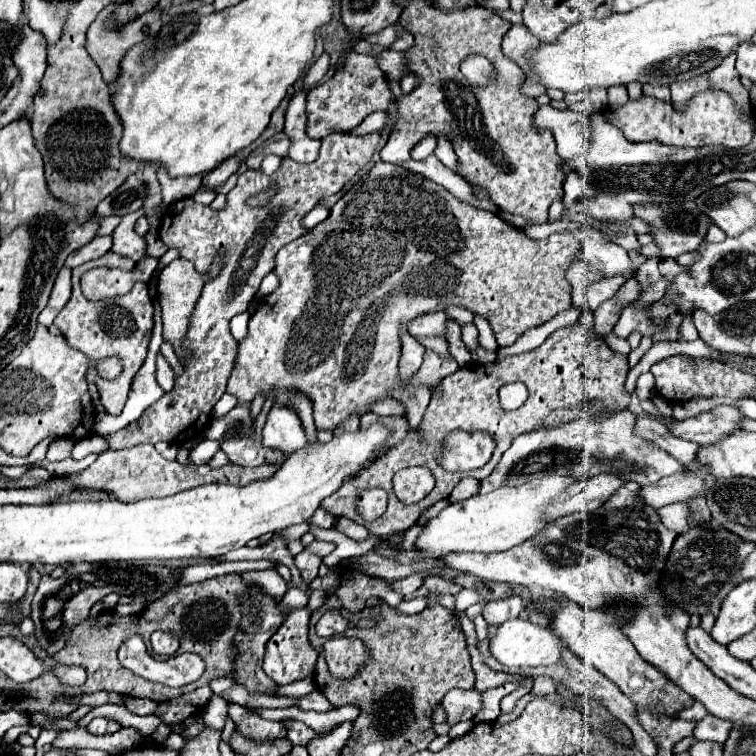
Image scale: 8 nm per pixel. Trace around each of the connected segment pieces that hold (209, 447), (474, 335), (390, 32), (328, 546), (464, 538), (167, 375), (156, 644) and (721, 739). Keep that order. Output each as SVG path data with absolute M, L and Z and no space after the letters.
M202 440L202 442L190 452L190 460L192 460L192 464L206 464L218 450L220 450L220 442Z
M464 326L462 328L462 340L464 340L464 344L466 344L466 348L470 352L480 348L480 344L478 344L478 330L474 326Z
M396 24L386 27L376 34L365 35L364 39L383 46L390 46L397 38Z
M314 540L308 548L312 548L312 552L316 552L318 556L328 556L330 552L334 552L334 548L336 548L336 544L334 542L320 542L320 540Z
M564 465L553 466L542 478L534 478L518 488L498 488L486 496L472 496L468 500L454 502L424 526L416 542L420 556L440 558L446 552L510 550L546 530L552 520L548 520L544 512L574 482L574 474L564 474Z
M160 354L158 356L158 370L156 370L156 380L158 380L158 384L160 384L160 388L164 390L164 392L170 392L172 388L174 388L174 374L172 374L172 370L170 370L170 366L168 366L168 362L164 360L164 356Z
M154 632L152 634L152 648L154 648L154 654L166 654L166 656L172 656L176 654L180 642L176 636L172 636L170 632Z
M708 714L704 720L700 720L694 728L694 738L696 740L710 740L710 742L718 742L724 744L730 732L730 724Z

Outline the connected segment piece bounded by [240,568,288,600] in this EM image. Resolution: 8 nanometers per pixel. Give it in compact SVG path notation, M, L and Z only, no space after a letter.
M272 568L270 570L256 570L256 572L242 572L240 576L246 584L256 584L264 594L268 594L274 600L282 600L282 596L288 590L286 582Z

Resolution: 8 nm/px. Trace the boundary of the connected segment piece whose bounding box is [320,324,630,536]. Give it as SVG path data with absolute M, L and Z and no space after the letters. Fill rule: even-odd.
M580 324L560 328L540 348L534 348L532 352L526 352L526 354L510 356L500 364L494 362L490 366L484 366L484 370L482 368L460 368L458 372L446 376L440 382L438 392L432 392L432 400L424 414L420 432L410 432L410 436L406 436L402 444L398 444L396 448L388 450L378 460L374 460L368 470L364 470L356 478L348 480L340 490L334 492L334 496L328 496L326 500L322 500L320 506L328 508L328 512L332 512L334 516L344 516L358 524L364 524L370 530L370 534L374 534L374 536L404 532L418 522L418 516L422 510L426 510L428 506L432 506L434 502L438 502L442 498L448 498L452 494L454 486L466 476L466 472L446 472L440 464L440 456L444 450L444 438L450 432L480 430L480 432L486 432L492 436L492 440L496 442L492 458L482 468L470 472L476 480L484 480L486 476L492 474L500 456L504 454L504 450L508 450L508 446L512 444L512 440L516 436L532 432L540 424L544 424L544 428L552 428L556 424L574 420L574 418L594 418L598 414L590 412L586 408L588 402L592 402L592 400L614 398L616 410L628 408L630 398L624 394L624 380L626 380L628 370L630 368L628 368L628 362L624 356L614 354L594 330L586 330ZM508 382L524 382L530 392L524 406L520 406L518 410L512 410L512 412L504 410L498 402L498 388ZM410 466L426 466L434 474L436 486L424 500L406 506L392 492L392 476L398 470L410 468ZM370 488L388 490L388 508L374 522L366 522L356 512L356 498L364 490L370 490Z

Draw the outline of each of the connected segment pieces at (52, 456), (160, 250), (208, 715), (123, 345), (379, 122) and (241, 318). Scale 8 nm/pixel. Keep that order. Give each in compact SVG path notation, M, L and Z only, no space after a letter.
M70 438L53 441L48 447L47 459L49 461L61 461L70 458L74 444Z
M146 234L146 254L148 256L154 256L154 258L160 258L164 252L169 248L162 244L162 240L154 234Z
M212 696L208 700L208 704L204 706L202 710L202 718L204 718L204 724L210 726L210 728L216 728L216 730L222 730L224 724L226 724L226 718L228 718L228 702L220 696Z
M104 254L102 258L90 260L78 268L72 270L72 298L68 300L68 304L62 308L62 312L56 316L54 324L60 328L60 332L64 334L64 338L68 340L68 344L80 352L84 352L86 356L90 356L92 360L100 360L106 358L110 354L116 354L122 358L124 364L124 372L116 378L116 380L102 380L94 370L90 370L86 374L88 382L93 382L98 386L100 392L100 402L104 404L104 408L108 410L108 414L118 416L124 410L124 404L128 400L128 392L130 392L130 384L134 380L134 376L138 374L140 366L144 364L144 356L150 344L150 336L152 336L152 302L148 296L148 288L146 284L138 282L132 292L128 292L126 296L120 298L108 298L108 300L100 300L100 302L90 302L84 298L82 290L80 290L80 276L96 266L108 266L108 268L134 268L134 262L128 258L122 258L118 254Z
M372 112L372 116L368 116L358 128L352 130L352 134L368 134L374 130L382 130L386 126L388 114L386 112Z
M242 312L242 314L236 314L232 320L230 320L230 330L232 330L232 336L236 340L242 340L246 336L246 328L248 328L248 318L250 318L250 312Z

